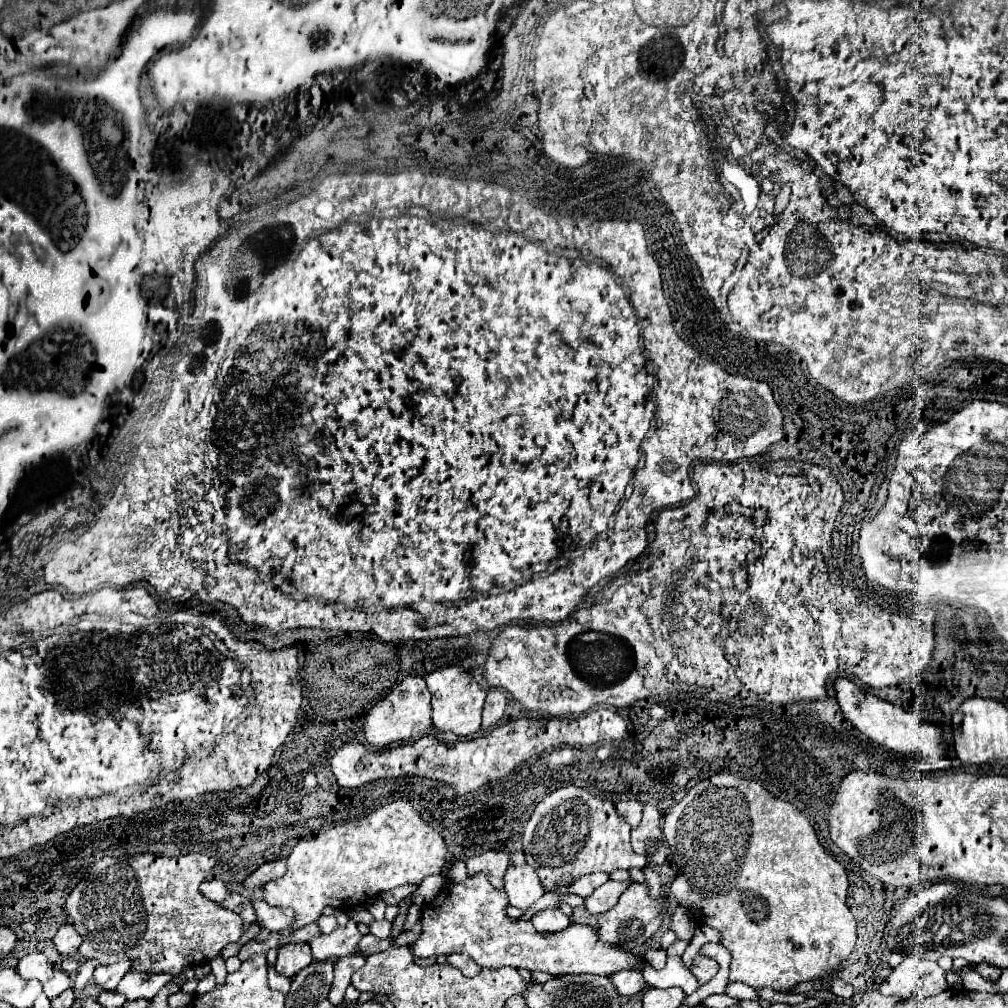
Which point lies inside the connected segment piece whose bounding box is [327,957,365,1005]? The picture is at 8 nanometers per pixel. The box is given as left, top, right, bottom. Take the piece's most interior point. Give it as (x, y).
(345, 967)

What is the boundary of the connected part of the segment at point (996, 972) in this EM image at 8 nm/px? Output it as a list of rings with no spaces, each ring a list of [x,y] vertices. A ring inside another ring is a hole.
[[[981,963],[981,965],[973,967],[973,969],[975,969],[981,977],[991,979],[991,981],[997,981],[999,975],[1001,975],[1001,969],[999,969],[999,967],[993,967],[993,965],[989,965],[989,963]]]

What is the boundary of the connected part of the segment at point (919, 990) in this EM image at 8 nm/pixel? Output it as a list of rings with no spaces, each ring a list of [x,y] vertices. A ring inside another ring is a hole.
[[[919,953],[907,955],[879,987],[883,995],[899,995],[901,999],[941,993],[943,989],[947,989],[945,971]]]

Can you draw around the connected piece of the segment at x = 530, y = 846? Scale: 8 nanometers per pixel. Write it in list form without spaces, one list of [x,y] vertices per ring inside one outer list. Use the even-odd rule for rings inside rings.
[[[565,785],[545,795],[541,803],[533,809],[533,815],[527,825],[527,833],[523,835],[523,851],[527,863],[537,871],[545,891],[549,893],[551,885],[567,885],[577,877],[595,873],[595,871],[615,871],[615,869],[631,869],[647,863],[645,855],[633,851],[629,843],[631,827],[617,813],[613,801],[605,797],[597,797],[585,787]],[[539,823],[539,833],[529,833]]]

